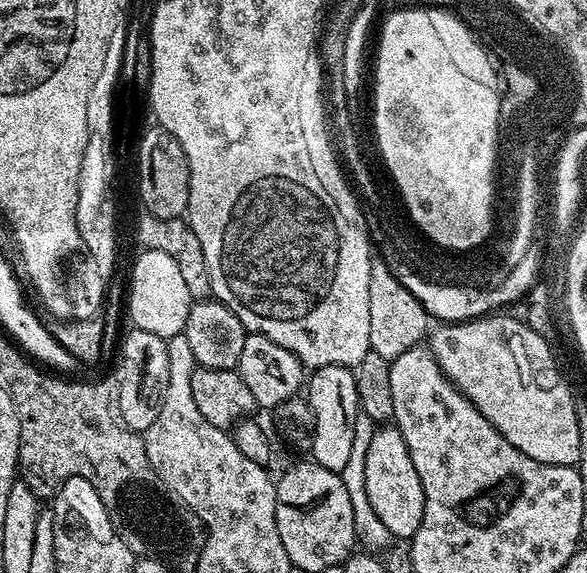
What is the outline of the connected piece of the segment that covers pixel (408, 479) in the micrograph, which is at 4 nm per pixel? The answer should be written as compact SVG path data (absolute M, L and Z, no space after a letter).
M395 425L378 426L371 437L371 445L367 448L367 501L371 501L371 509L383 525L398 540L412 540L423 521L425 498L423 485L419 481L419 473L415 473L415 465L411 461L411 453L407 453L407 441L403 441L403 433Z

